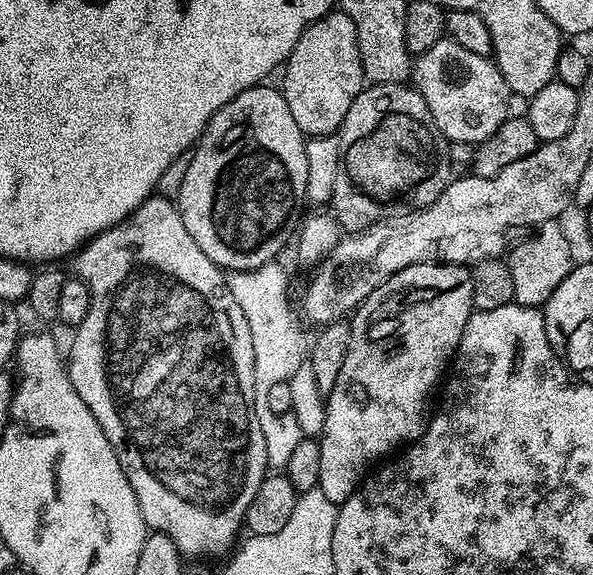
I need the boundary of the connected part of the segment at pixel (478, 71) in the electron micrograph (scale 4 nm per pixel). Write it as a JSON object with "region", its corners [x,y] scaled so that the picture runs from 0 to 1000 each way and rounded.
{"region":[[[745,64],[717,92],[705,96],[696,111],[696,143],[702,155],[725,188],[735,224],[754,242],[803,252],[830,237],[860,200],[858,174],[862,162],[850,134],[830,103],[811,99],[801,90],[771,77],[757,64]]]}

